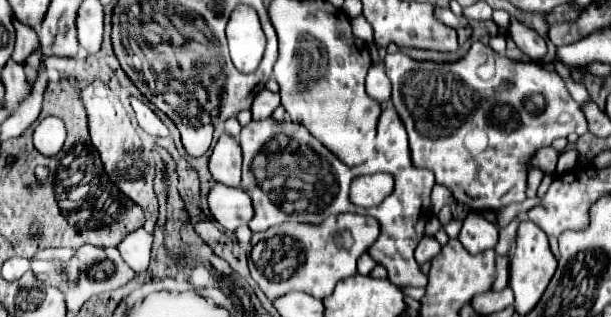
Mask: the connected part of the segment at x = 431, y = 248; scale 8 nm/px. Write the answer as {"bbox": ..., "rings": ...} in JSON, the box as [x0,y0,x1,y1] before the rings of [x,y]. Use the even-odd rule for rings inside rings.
{"bbox":[415,237,441,265],"rings":[[[423,237],[415,249],[415,259],[419,265],[427,263],[427,261],[421,261],[421,255],[429,255],[429,261],[441,251],[441,245],[435,241],[435,237]]]}

